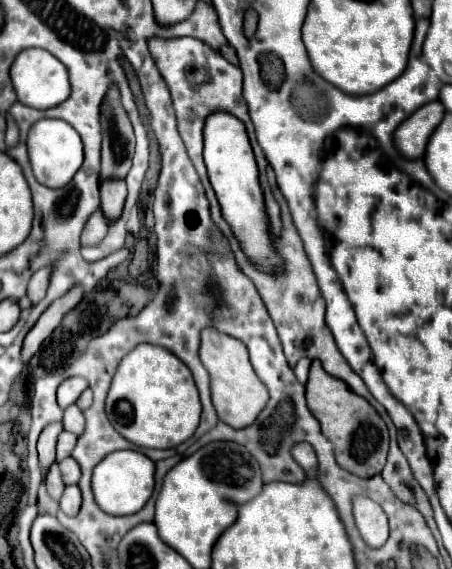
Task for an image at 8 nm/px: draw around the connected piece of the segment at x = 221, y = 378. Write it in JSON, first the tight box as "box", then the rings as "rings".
{"box":[200,327,268,429],"rings":[[[208,327],[202,331],[200,361],[206,367],[206,371],[210,373],[212,403],[214,403],[214,409],[216,409],[220,421],[224,421],[226,425],[236,427],[236,429],[252,425],[268,401],[268,389],[256,377],[256,373],[248,361],[246,345],[226,333],[216,331],[214,327]]]}

